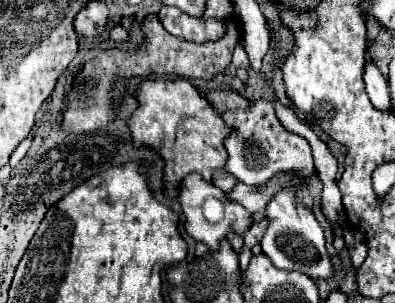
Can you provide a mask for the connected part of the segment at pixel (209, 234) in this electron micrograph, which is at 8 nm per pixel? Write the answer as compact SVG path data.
M188 175L188 179L184 179L184 183L180 185L180 195L178 195L182 213L186 217L184 221L184 229L190 237L194 237L196 241L202 241L206 245L210 245L214 251L220 243L220 239L224 239L230 231L232 233L246 233L252 225L252 215L240 207L238 203L230 203L224 197L224 191L220 191L218 187L214 187L210 181L206 181L202 175Z

